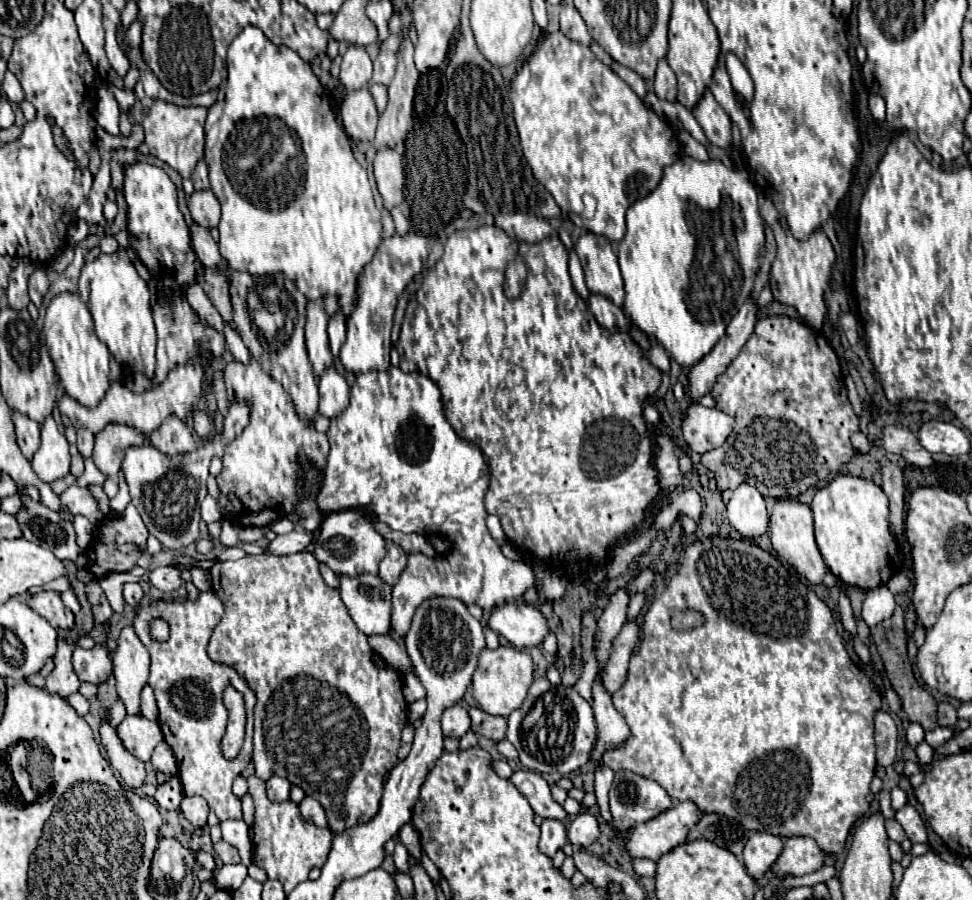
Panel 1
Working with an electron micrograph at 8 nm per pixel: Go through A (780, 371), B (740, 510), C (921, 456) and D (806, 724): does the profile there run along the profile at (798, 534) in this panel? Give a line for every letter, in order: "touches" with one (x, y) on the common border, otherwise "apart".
A: touches (786, 498)
B: touches (768, 523)
C: apart
D: touches (793, 569)

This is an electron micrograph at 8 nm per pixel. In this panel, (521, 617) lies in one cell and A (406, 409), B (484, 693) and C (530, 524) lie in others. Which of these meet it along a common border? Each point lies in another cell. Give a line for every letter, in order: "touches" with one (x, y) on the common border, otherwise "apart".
A: touches (506, 602)
B: touches (518, 647)
C: apart

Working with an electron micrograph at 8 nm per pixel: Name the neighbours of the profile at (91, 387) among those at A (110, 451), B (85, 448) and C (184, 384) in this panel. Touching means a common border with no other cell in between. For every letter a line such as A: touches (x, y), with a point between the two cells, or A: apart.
A: apart
B: apart
C: touches (82, 404)

